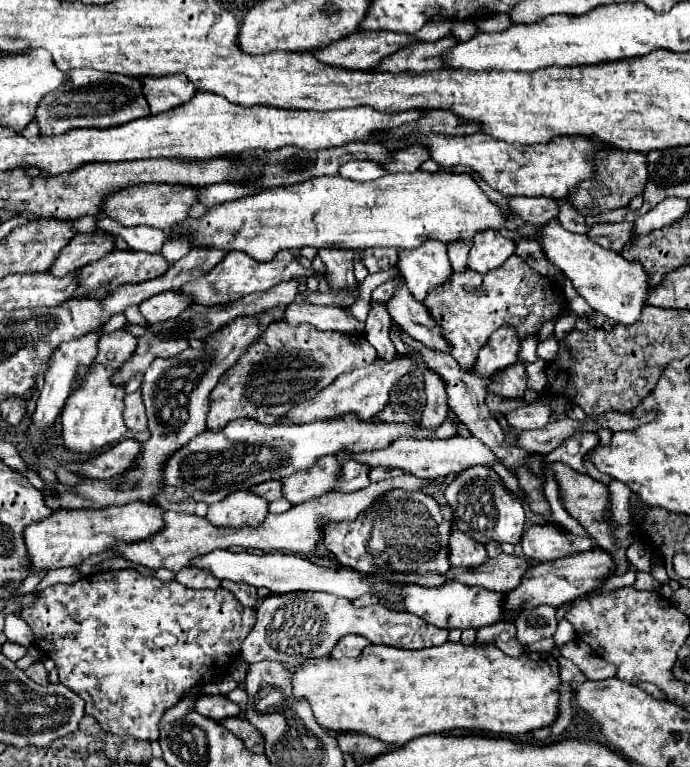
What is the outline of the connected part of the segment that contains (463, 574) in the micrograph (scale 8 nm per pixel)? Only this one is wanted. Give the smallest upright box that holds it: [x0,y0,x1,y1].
[388,554,532,592]

